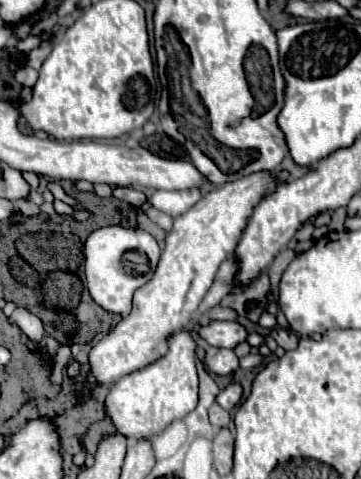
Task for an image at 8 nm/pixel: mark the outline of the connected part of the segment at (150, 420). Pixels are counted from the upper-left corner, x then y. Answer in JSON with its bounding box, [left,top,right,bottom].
[104,332,198,438]

